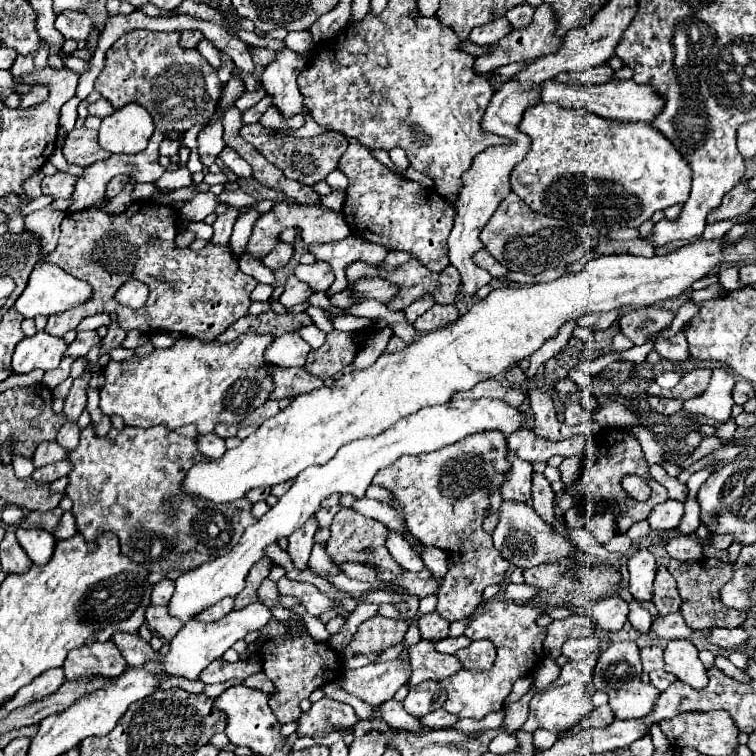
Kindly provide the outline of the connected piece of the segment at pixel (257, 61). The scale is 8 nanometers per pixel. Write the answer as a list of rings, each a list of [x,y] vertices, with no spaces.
[[[248,47],[248,51],[254,61],[254,77],[256,77],[256,81],[260,81],[264,67],[276,59],[276,53],[272,49],[262,49],[262,47]]]

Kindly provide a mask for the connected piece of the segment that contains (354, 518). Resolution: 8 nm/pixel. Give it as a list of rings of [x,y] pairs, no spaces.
[[[340,509],[334,515],[330,529],[332,529],[332,537],[326,543],[326,551],[334,559],[334,563],[352,561],[352,563],[362,563],[362,565],[382,567],[396,575],[402,573],[402,567],[392,559],[392,555],[386,549],[386,525],[382,525],[380,521],[368,519],[360,513],[356,513],[354,509]]]

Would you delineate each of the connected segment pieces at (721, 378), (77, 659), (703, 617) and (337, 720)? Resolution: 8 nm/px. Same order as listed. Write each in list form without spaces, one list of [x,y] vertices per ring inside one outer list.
[[[716,367],[712,371],[708,389],[700,397],[685,401],[684,410],[693,415],[706,415],[718,423],[726,423],[730,419],[730,411],[734,407],[734,401],[732,401],[734,383],[736,383],[736,379],[730,371]]]
[[[94,641],[72,649],[64,661],[66,681],[80,677],[118,677],[126,669],[126,659],[112,641]]]
[[[708,547],[704,557],[698,561],[676,561],[670,559],[668,571],[678,583],[678,593],[682,597],[682,617],[688,625],[694,629],[708,629],[708,627],[740,627],[746,619],[746,613],[740,613],[738,609],[728,609],[720,601],[720,589],[732,579],[732,563],[728,559],[728,551],[718,551]]]
[[[324,697],[312,703],[310,711],[302,713],[298,721],[298,733],[302,737],[324,737],[334,727],[354,727],[358,723],[358,717],[350,705]]]

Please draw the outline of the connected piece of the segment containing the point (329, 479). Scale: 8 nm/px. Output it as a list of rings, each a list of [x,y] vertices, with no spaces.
[[[462,399],[462,401],[448,401],[444,405],[424,407],[418,413],[400,419],[396,425],[388,427],[376,437],[356,439],[340,447],[338,453],[326,465],[304,469],[304,473],[300,473],[294,479],[294,485],[290,487],[290,491],[282,495],[280,501],[262,519],[258,519],[258,523],[246,529],[240,543],[228,555],[218,557],[210,563],[200,565],[198,569],[192,569],[180,575],[176,581],[174,597],[168,605],[170,615],[186,623],[192,617],[196,617],[200,611],[218,603],[220,599],[238,595],[244,589],[244,579],[250,567],[260,557],[264,557],[266,545],[274,543],[278,537],[288,537],[292,531],[304,525],[310,519],[310,515],[314,515],[320,509],[320,503],[332,493],[352,493],[354,497],[364,497],[364,491],[372,483],[372,477],[378,473],[378,469],[392,465],[392,461],[396,461],[400,455],[430,453],[440,447],[452,445],[464,439],[466,435],[480,433],[480,431],[502,431],[508,437],[520,431],[522,427],[524,427],[522,413],[500,399]]]

